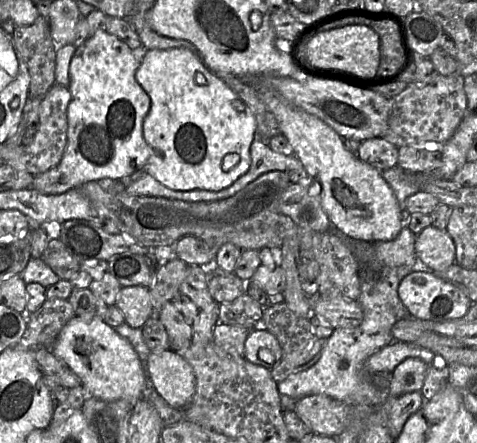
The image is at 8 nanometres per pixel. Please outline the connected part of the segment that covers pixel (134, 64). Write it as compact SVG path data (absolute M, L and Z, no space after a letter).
M98 31L95 34L88 37L88 39L79 47L71 59L69 65L69 86L68 90L71 94L71 101L67 108L67 119L68 119L68 131L67 131L67 144L60 163L54 168L34 176L31 188L47 195L58 195L67 192L71 189L80 188L83 184L90 181L99 181L101 179L112 179L121 180L125 177L132 175L138 170L142 170L147 163L151 155L151 148L145 141L143 137L142 125L145 117L147 116L151 101L148 94L143 90L143 88L137 83L135 79L135 73L140 65L140 62L133 55L132 49L128 47L123 41L117 37L108 34L104 31Z

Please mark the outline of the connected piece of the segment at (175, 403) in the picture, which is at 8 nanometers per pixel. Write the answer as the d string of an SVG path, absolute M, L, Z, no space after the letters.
M150 352L146 359L150 385L173 408L184 409L193 400L196 377L190 364L177 352Z

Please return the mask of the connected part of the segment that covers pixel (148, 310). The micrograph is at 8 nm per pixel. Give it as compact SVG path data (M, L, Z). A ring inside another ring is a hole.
M144 286L122 287L117 297L115 306L132 328L141 329L151 317L156 316L149 290Z

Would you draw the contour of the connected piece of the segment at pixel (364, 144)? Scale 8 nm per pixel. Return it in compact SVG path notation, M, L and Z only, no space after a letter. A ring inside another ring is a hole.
M383 137L364 140L360 143L357 157L380 171L397 167L398 147Z

